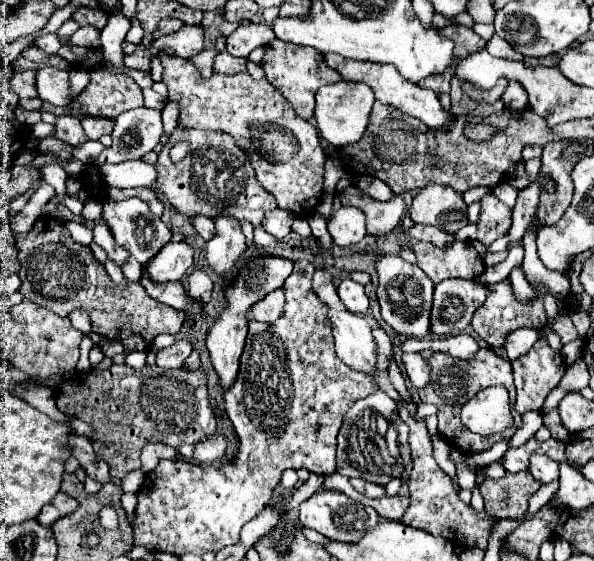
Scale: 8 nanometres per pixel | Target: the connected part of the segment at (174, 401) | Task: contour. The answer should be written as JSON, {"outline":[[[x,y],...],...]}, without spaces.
{"outline":[[[192,353],[180,371],[164,371],[156,365],[142,369],[112,365],[102,375],[78,373],[72,385],[60,387],[56,407],[62,413],[74,409],[76,419],[96,429],[94,449],[110,465],[110,475],[120,479],[140,469],[140,453],[146,443],[166,443],[178,449],[186,443],[206,441],[216,433],[216,417],[208,401],[206,373],[198,353]]]}

